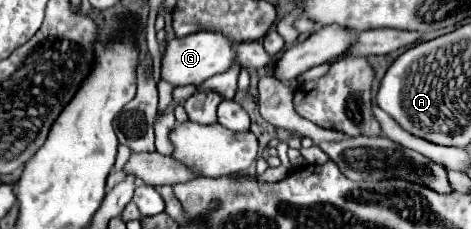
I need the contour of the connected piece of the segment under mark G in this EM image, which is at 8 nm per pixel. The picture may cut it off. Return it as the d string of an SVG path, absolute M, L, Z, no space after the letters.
M202 30L202 32L188 34L184 38L172 38L168 42L162 58L162 78L168 80L172 86L180 86L180 84L200 86L206 78L230 70L232 62L236 62L236 48L232 38L220 32Z

